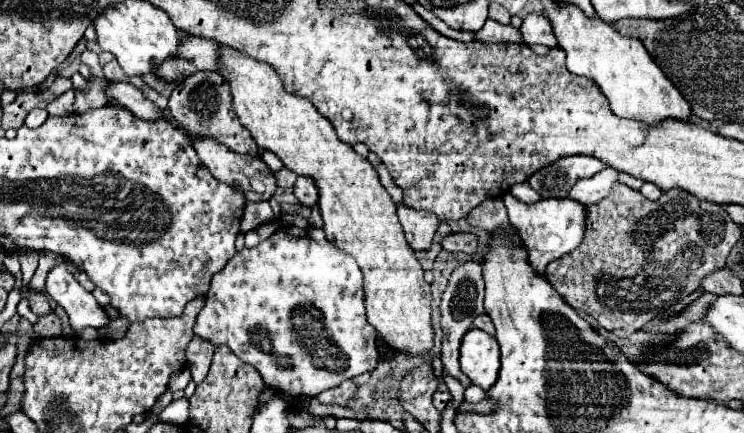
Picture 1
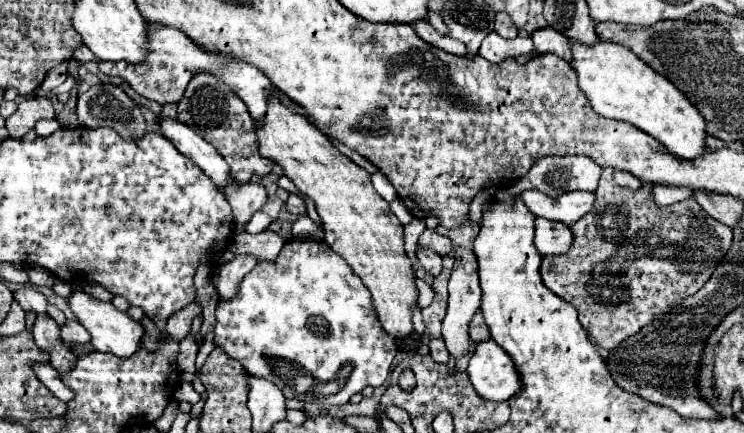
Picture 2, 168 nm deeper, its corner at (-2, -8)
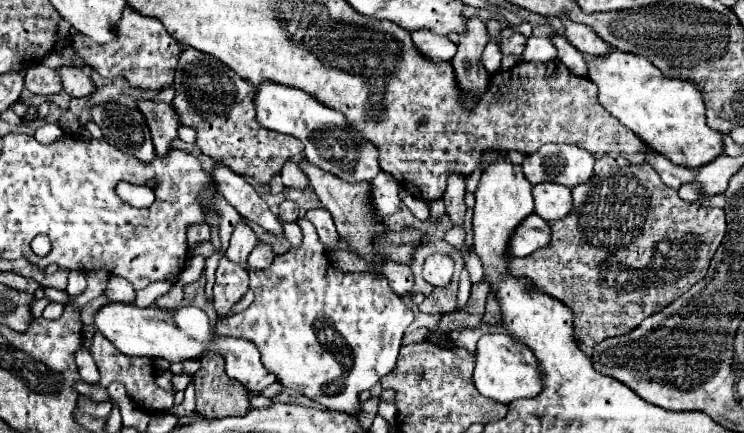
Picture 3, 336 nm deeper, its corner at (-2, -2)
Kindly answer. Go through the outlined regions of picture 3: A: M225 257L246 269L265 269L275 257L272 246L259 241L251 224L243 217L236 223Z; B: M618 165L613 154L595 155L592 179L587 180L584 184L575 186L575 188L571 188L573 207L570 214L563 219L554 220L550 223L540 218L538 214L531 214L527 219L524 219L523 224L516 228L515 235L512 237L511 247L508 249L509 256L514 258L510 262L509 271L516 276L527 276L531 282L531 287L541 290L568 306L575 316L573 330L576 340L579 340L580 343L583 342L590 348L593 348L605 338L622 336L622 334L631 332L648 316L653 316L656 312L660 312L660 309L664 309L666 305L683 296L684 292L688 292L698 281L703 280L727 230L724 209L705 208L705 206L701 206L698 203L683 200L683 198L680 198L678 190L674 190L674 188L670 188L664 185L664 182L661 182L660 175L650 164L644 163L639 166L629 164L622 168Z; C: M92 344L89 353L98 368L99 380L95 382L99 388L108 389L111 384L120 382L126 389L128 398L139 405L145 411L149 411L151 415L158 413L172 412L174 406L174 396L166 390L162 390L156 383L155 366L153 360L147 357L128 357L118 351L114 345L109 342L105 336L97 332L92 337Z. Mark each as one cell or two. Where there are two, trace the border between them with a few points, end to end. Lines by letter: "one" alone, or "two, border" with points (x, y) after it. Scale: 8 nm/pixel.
A: two, border (259, 241), (247, 255), (246, 260), (250, 269)
B: two, border (550, 223), (551, 237), (548, 243), (525, 256), (514, 258)
C: one

